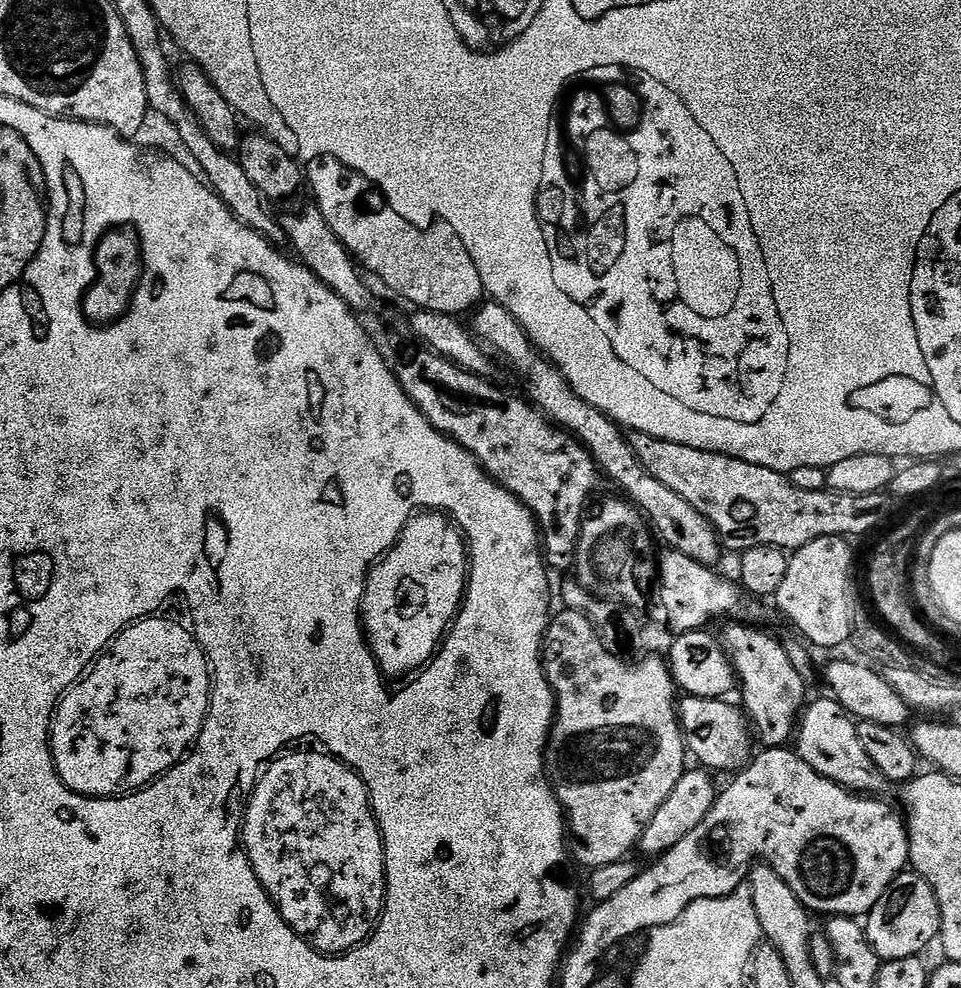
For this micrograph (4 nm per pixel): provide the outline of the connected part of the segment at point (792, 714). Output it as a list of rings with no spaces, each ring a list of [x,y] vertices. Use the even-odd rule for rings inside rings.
[[[730,622],[725,628],[722,645],[736,668],[740,692],[742,690],[744,696],[742,704],[757,730],[759,741],[762,740],[761,745],[767,748],[789,745],[808,700],[806,678],[798,674],[778,638],[776,640],[756,629],[759,627],[744,622]]]

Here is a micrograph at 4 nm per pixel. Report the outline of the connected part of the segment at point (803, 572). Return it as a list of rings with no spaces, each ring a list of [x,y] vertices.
[[[826,536],[793,551],[786,576],[774,595],[785,618],[809,645],[840,648],[853,639],[858,609],[852,597],[852,548],[848,544],[844,536]]]

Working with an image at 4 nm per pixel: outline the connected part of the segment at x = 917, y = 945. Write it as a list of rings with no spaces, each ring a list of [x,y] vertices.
[[[913,878],[909,884],[902,884],[883,903],[873,908],[866,920],[868,940],[874,946],[876,953],[880,955],[881,961],[884,962],[901,960],[902,958],[910,958],[911,956],[920,956],[923,953],[923,948],[930,947],[932,940],[934,944],[934,941],[940,934],[940,903],[936,897],[936,892],[930,886],[930,882]]]

